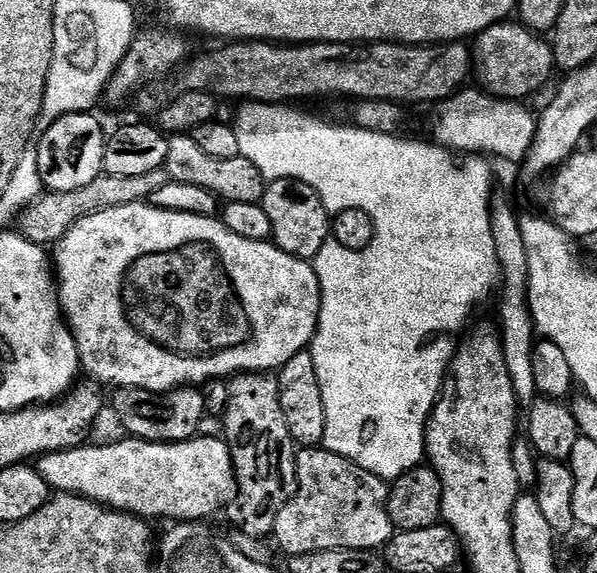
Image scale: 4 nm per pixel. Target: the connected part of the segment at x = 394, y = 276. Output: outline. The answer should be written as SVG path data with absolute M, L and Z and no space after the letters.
M243 101L237 107L237 114L232 123L236 132L236 141L240 144L240 155L252 160L256 168L270 182L291 178L300 180L312 188L327 195L339 194L343 207L375 208L374 239L368 248L349 250L344 244L333 240L326 242L320 252L313 255L312 265L320 280L322 303L320 304L320 320L318 330L314 333L314 341L308 347L312 356L312 364L316 368L316 377L320 379L320 392L324 396L324 436L322 446L336 452L348 460L352 460L360 468L372 472L383 480L393 480L404 476L410 470L417 470L426 458L426 424L430 421L430 413L438 403L438 395L442 392L442 384L450 371L450 361L454 358L454 350L458 347L460 335L467 329L474 309L499 289L502 279L502 268L497 258L496 243L492 236L490 223L490 196L496 187L494 174L485 157L463 156L461 153L448 150L433 141L413 142L410 138L402 138L398 134L381 134L371 130L360 130L353 124L337 126L334 122L325 122L314 114L305 114L302 110L294 110L290 104L275 104L273 102Z

